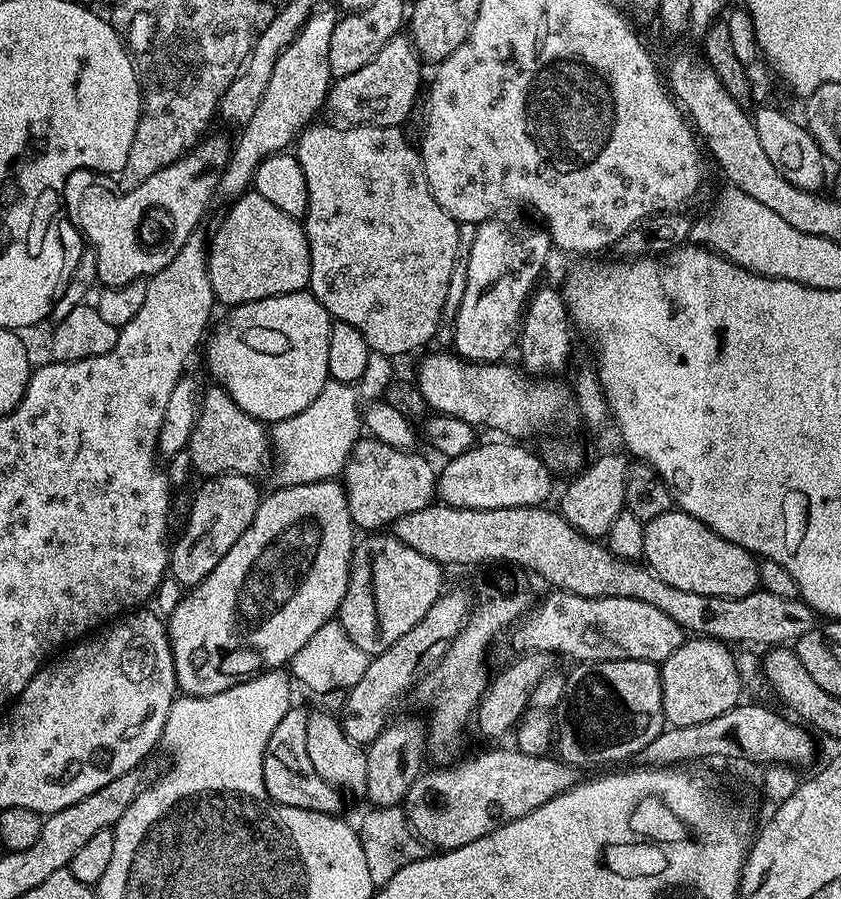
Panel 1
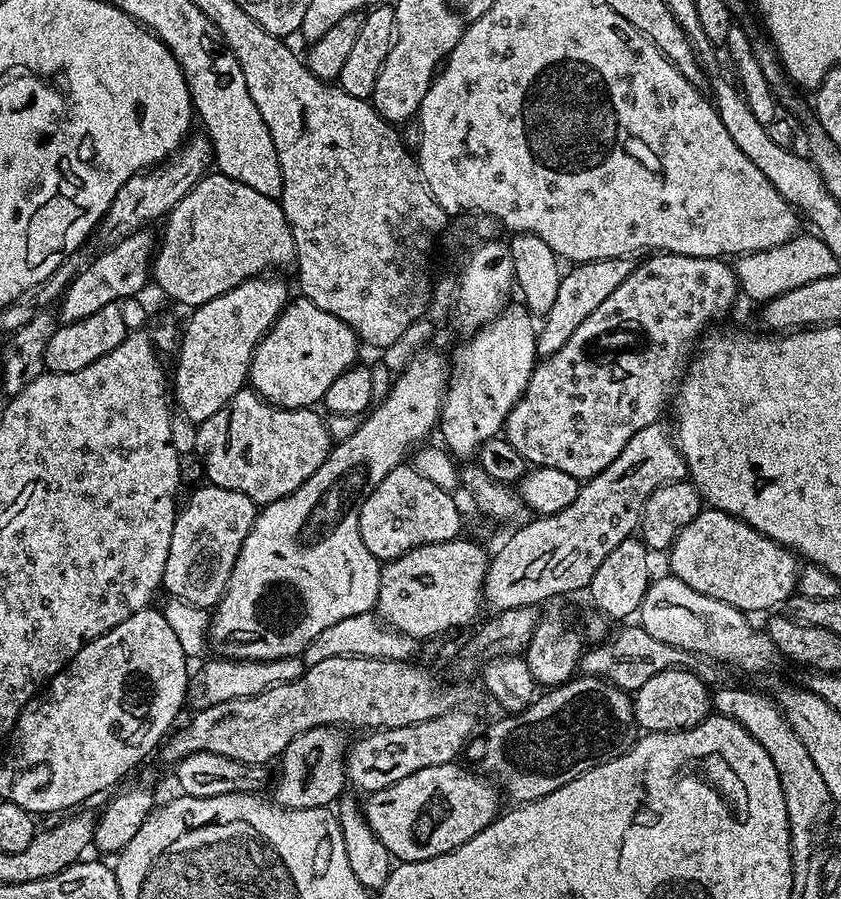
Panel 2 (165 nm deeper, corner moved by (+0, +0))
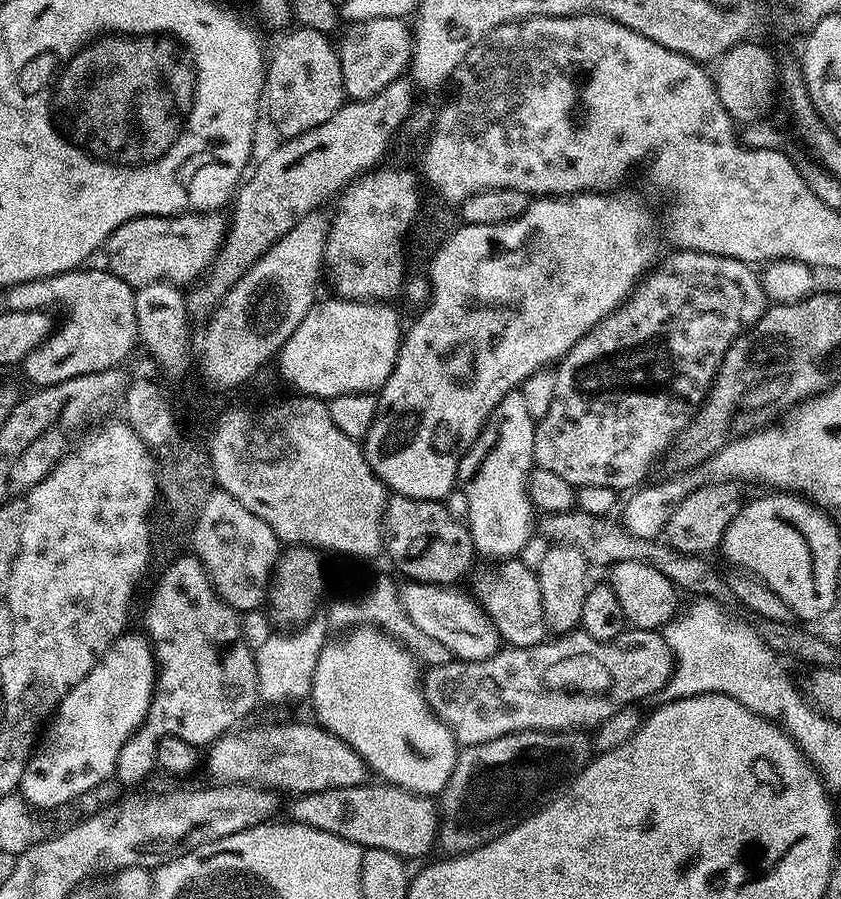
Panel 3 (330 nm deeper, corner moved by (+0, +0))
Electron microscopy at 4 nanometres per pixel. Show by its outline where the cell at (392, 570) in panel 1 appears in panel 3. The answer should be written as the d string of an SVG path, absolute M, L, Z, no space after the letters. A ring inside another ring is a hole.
M513 558L495 566L484 566L488 568L475 573L476 581L471 588L474 599L484 607L484 612L494 622L501 641L514 648L543 644L546 640L538 578L535 571L531 567L527 568L522 561L523 559Z

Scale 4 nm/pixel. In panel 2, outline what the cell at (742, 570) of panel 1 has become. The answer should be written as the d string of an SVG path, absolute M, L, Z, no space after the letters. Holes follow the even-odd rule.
M705 507L688 526L682 526L682 530L674 538L672 547L667 549L666 556L667 571L686 582L690 590L698 590L698 594L706 594L706 598L718 598L718 602L726 602L726 606L734 606L745 614L764 611L767 613L769 610L779 609L776 607L779 604L781 607L788 597L796 592L797 557L783 544L766 538L728 510Z

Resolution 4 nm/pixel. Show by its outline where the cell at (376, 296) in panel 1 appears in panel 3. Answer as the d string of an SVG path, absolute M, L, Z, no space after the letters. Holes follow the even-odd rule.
M377 166L375 168L372 169L371 172L366 172L364 173L363 176L357 176L355 180L352 181L351 184L348 185L347 188L344 189L343 192L340 193L338 199L335 201L336 204L336 213L333 211L331 213L330 219L332 222L332 228L330 229L330 231L328 232L328 241L326 242L326 250L324 251L324 272L326 273L326 280L328 283L328 280L330 283L332 283L332 288L335 293L335 295L337 297L343 298L345 300L367 300L369 302L392 302L395 301L395 296L396 299L397 297L399 297L401 295L403 286L404 286L404 277L406 275L406 241L409 239L410 233L413 231L414 225L422 211L422 203L420 204L420 184L421 181L418 179L417 176L417 180L416 181L416 176L414 173L412 172L407 172L406 169L404 168L384 168L385 166Z

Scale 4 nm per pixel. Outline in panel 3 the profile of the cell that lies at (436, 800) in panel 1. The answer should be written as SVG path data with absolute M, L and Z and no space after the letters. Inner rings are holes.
M365 782L353 788L331 788L295 797L287 819L294 824L314 826L338 838L347 838L361 848L381 848L405 858L424 856L438 840L440 814L435 799L415 796L404 788L383 782Z

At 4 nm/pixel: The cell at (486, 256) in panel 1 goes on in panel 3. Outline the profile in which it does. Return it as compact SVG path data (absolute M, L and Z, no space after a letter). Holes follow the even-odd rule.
M519 390L506 394L506 398L502 398L502 402L498 402L498 406L492 412L492 417L480 432L479 438L469 446L463 458L460 459L460 475L458 477L458 488L466 494L466 499L469 502L469 514L466 521L468 533L472 535L472 544L476 547L477 553L481 557L485 556L485 561L488 562L503 562L511 560L521 555L520 551L528 544L528 539L531 538L532 532L534 536L534 509L532 507L532 497L528 494L528 482L530 473L534 467L534 434L536 433L536 420L530 418L530 413L526 407L526 401L523 400Z

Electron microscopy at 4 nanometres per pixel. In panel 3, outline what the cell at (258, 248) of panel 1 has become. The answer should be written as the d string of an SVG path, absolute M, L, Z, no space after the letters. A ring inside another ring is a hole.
M183 212L181 216L136 216L122 222L110 233L102 245L102 256L108 259L107 271L137 290L152 283L166 282L177 286L191 286L203 277L216 261L220 245L224 242L226 220L215 212Z

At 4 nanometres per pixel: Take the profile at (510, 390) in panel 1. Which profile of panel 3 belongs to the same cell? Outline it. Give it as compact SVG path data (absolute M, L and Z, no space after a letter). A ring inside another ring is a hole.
M687 250L673 251L673 256L668 256L659 266L653 267L648 275L637 284L632 295L613 310L605 320L598 322L589 332L581 338L571 350L559 361L555 369L556 385L554 386L554 402L550 402L550 410L542 419L536 421L536 433L534 434L534 464L542 470L551 470L558 474L558 478L566 478L572 487L579 489L586 486L606 486L617 490L635 489L643 485L649 479L648 471L652 463L660 455L671 449L675 439L688 427L688 421L696 414L696 409L704 402L716 371L720 368L722 358L726 350L736 341L741 332L749 329L763 314L766 307L764 288L760 284L757 269L750 264L743 264L740 260L726 258L718 254L706 254L705 252L689 252Z

